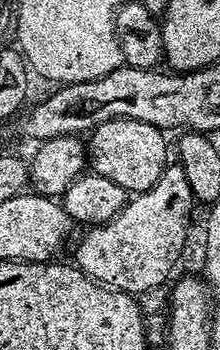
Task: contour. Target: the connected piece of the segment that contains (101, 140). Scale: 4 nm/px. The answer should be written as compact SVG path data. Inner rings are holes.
M111 119L96 125L87 137L87 165L92 172L103 175L122 185L126 191L150 189L163 175L171 157L171 149L165 146L166 134L151 123L139 119Z

